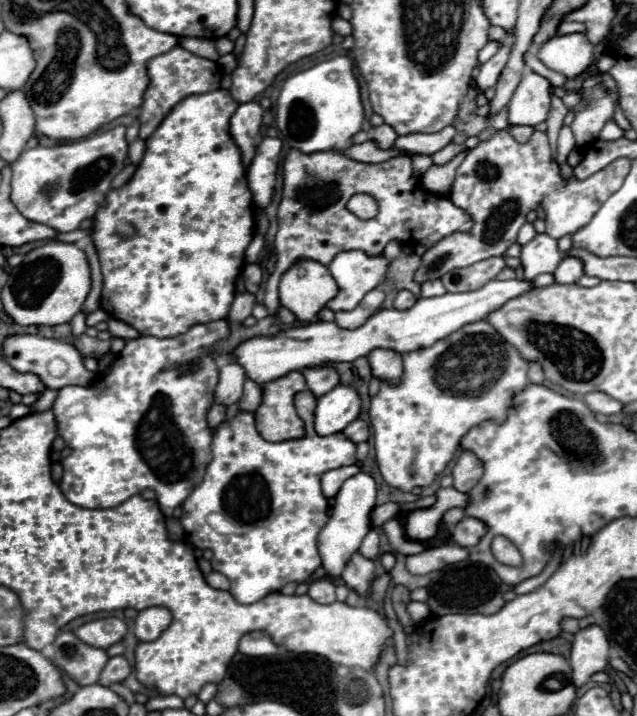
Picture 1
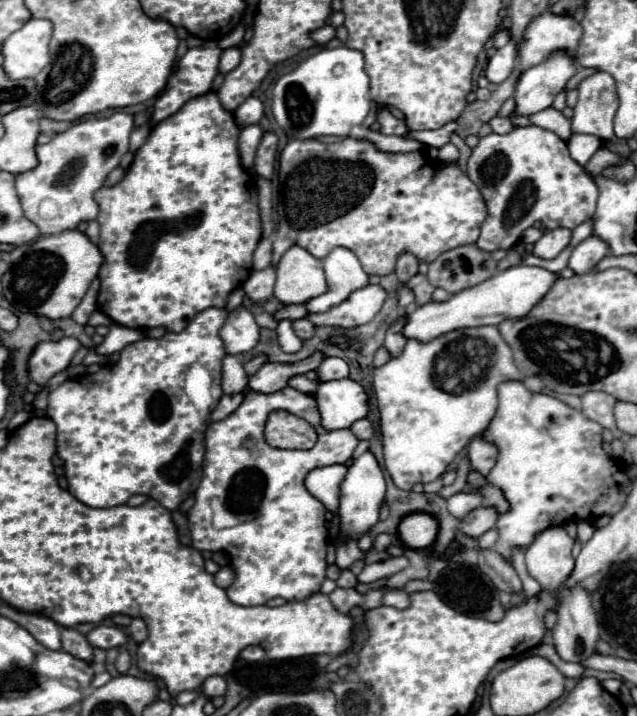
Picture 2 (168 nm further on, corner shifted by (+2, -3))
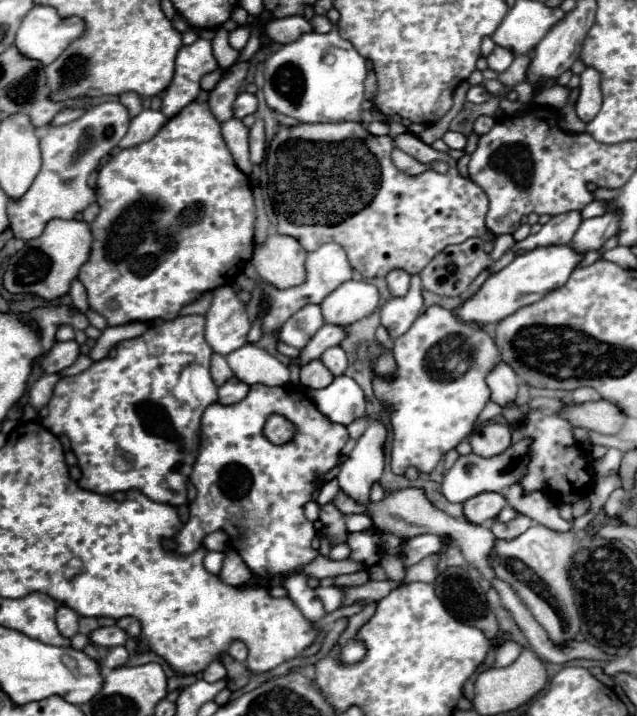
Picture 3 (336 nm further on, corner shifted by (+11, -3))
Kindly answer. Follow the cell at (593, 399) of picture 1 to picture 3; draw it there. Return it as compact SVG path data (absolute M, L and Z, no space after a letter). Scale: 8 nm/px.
M579 387L579 389L575 389L575 391L571 393L571 399L577 401L577 405L581 405L581 403L585 403L585 401L599 401L601 395L599 395L595 389L591 389L591 387Z

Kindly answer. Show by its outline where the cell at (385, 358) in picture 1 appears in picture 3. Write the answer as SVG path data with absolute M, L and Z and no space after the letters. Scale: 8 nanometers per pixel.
M419 275L411 277L411 289L405 297L393 297L381 307L381 325L387 327L391 339L397 339L403 335L413 321L421 315L423 299L421 299L421 279Z

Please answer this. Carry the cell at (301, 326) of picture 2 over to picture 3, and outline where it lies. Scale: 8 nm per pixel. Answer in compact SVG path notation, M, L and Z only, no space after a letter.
M307 305L301 311L297 311L289 321L283 323L281 333L279 333L279 341L303 349L307 345L307 341L313 337L313 333L317 333L317 329L321 329L323 325L323 317L321 317L321 309L319 305Z

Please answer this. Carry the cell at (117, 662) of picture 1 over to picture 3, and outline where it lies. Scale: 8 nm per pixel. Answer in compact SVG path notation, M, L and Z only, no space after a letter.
M113 647L113 649L109 649L109 653L105 657L105 667L107 669L117 669L117 667L125 665L127 657L129 657L129 653L127 653L125 647Z

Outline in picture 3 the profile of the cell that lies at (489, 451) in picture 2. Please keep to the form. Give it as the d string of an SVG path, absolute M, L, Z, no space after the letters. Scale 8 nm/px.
M487 425L475 431L469 439L473 453L479 457L495 457L503 453L511 443L511 427L509 425Z

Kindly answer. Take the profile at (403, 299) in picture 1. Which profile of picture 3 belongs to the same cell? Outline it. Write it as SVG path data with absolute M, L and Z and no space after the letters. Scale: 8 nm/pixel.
M393 269L387 273L387 283L389 283L389 291L393 297L405 297L405 293L409 291L409 279L411 275L403 269Z

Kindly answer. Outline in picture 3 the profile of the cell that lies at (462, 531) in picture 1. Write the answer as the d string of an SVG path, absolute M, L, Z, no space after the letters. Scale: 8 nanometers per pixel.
M481 493L463 503L463 515L473 525L483 525L489 519L497 517L497 513L507 505L507 501L499 493Z

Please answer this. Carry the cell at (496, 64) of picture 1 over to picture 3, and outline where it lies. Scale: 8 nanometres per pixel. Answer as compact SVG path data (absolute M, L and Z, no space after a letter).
M495 47L495 51L487 57L489 69L493 69L495 73L503 73L511 65L511 61L513 61L513 53L503 47Z

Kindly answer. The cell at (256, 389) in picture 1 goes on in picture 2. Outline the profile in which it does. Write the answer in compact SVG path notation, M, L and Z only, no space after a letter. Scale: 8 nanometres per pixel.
M314 351L308 359L302 359L296 363L266 363L258 373L254 373L254 377L248 379L248 385L254 391L276 393L290 381L290 377L314 371L320 367L322 361L324 361L324 353Z

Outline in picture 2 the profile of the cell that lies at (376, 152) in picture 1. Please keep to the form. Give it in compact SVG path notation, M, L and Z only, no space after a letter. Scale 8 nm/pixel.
M368 133L368 141L374 141L378 149L390 151L390 153L408 153L408 151L420 151L424 145L416 139L408 137L398 137L398 135L384 135L384 133Z

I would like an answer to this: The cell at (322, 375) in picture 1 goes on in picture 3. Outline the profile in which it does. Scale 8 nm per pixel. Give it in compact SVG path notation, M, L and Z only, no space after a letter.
M331 347L327 349L323 355L321 355L321 361L323 365L331 371L331 375L339 377L345 373L347 369L347 357L345 357L345 351L341 347Z

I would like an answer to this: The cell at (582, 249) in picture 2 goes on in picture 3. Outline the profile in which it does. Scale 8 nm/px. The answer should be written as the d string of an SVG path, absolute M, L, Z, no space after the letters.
M607 211L601 217L593 217L581 223L581 227L577 229L577 233L573 235L573 249L581 249L581 253L589 253L589 251L599 251L603 249L603 243L617 235L617 227L619 227L619 217L613 211Z

